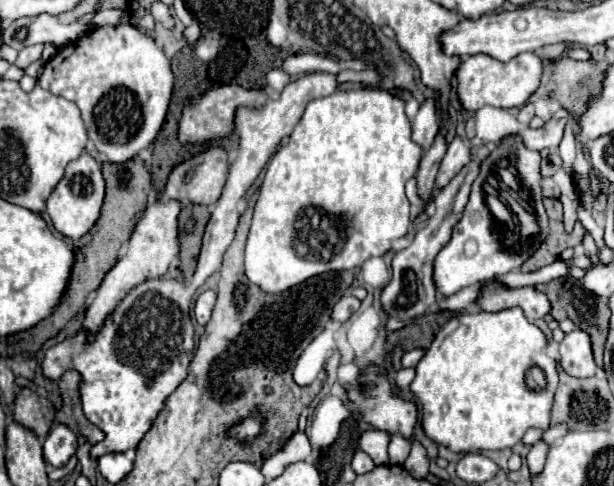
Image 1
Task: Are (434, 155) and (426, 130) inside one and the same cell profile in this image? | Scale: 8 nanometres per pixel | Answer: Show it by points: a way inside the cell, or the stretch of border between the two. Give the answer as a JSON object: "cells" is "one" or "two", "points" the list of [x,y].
{"cells":"two","points":[[423,152],[429,150],[429,147],[433,144],[433,141],[436,139],[437,133],[441,133],[442,131]]}

